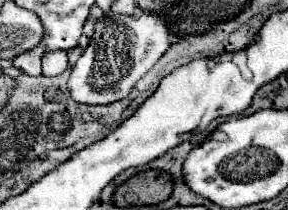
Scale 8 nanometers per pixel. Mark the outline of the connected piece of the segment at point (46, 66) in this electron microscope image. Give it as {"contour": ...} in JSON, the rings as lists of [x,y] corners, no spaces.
{"contour":[[[55,50],[43,56],[43,76],[59,76],[67,68],[67,52]]]}

